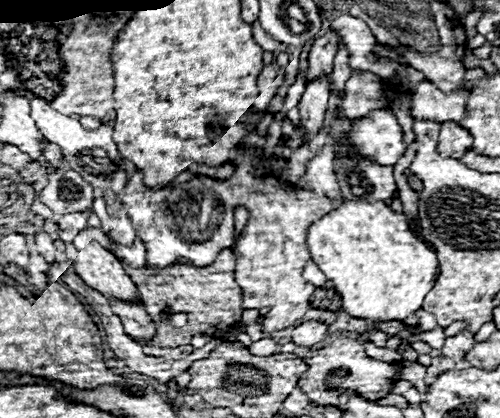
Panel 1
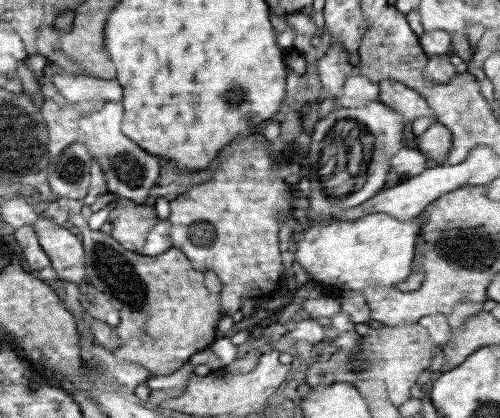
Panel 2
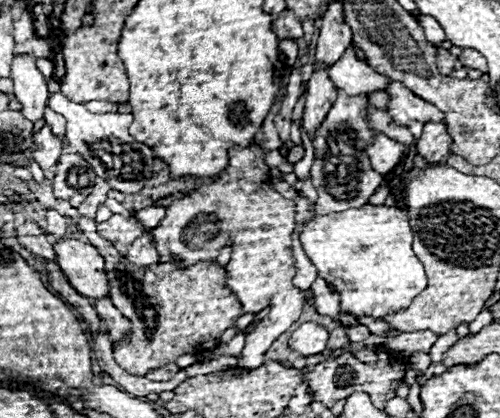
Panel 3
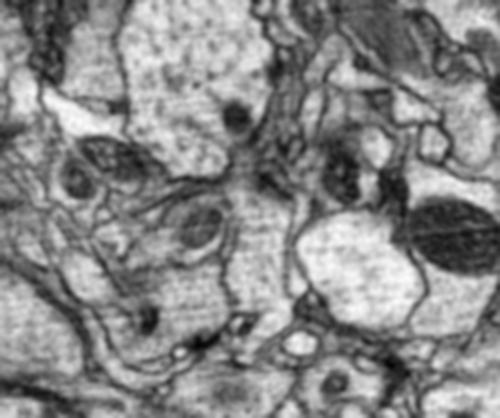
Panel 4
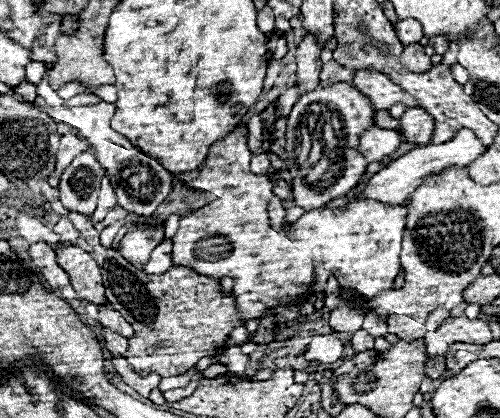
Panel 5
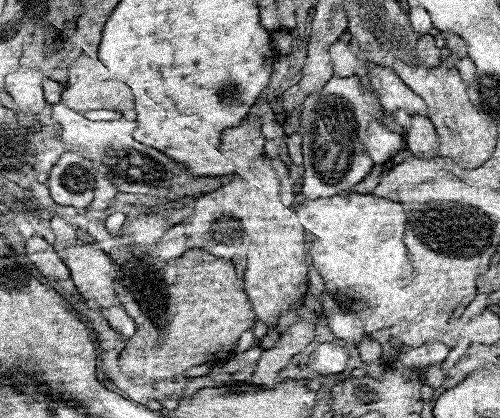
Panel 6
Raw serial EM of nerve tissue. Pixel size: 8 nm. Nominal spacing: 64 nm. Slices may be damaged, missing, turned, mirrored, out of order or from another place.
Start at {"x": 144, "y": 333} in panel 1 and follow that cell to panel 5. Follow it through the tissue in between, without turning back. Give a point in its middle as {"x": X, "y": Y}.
{"x": 113, "y": 320}

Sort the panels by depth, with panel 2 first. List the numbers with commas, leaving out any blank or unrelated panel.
2, 5, 6, 3, 4, 1

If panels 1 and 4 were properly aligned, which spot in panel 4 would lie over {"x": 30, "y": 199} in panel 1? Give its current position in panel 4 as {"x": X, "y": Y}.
{"x": 42, "y": 195}

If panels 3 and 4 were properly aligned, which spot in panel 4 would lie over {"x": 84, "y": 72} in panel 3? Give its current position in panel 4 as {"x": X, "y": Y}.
{"x": 78, "y": 68}

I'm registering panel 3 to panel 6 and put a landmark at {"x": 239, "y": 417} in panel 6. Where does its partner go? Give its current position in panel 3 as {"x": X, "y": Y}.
{"x": 226, "y": 402}

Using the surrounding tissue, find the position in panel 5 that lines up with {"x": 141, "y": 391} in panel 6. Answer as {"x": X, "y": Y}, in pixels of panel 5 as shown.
{"x": 148, "y": 386}

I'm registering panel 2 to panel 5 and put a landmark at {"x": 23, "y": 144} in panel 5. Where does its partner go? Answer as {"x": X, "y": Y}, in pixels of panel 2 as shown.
{"x": 11, "y": 137}

